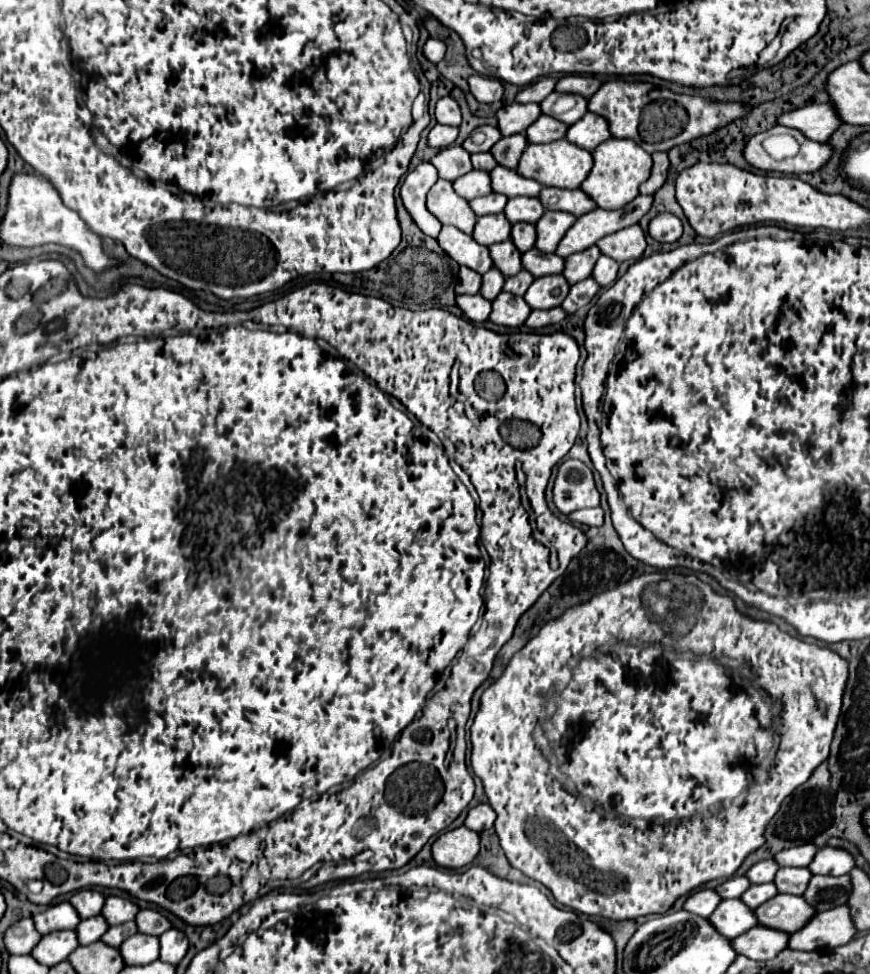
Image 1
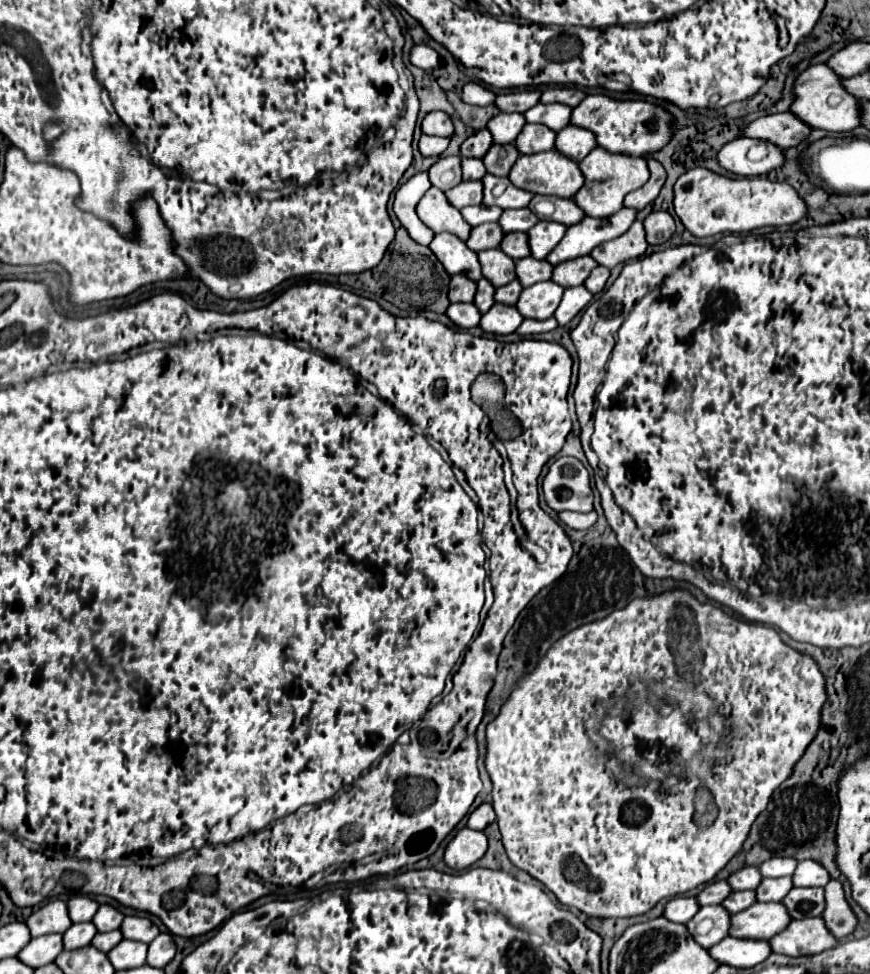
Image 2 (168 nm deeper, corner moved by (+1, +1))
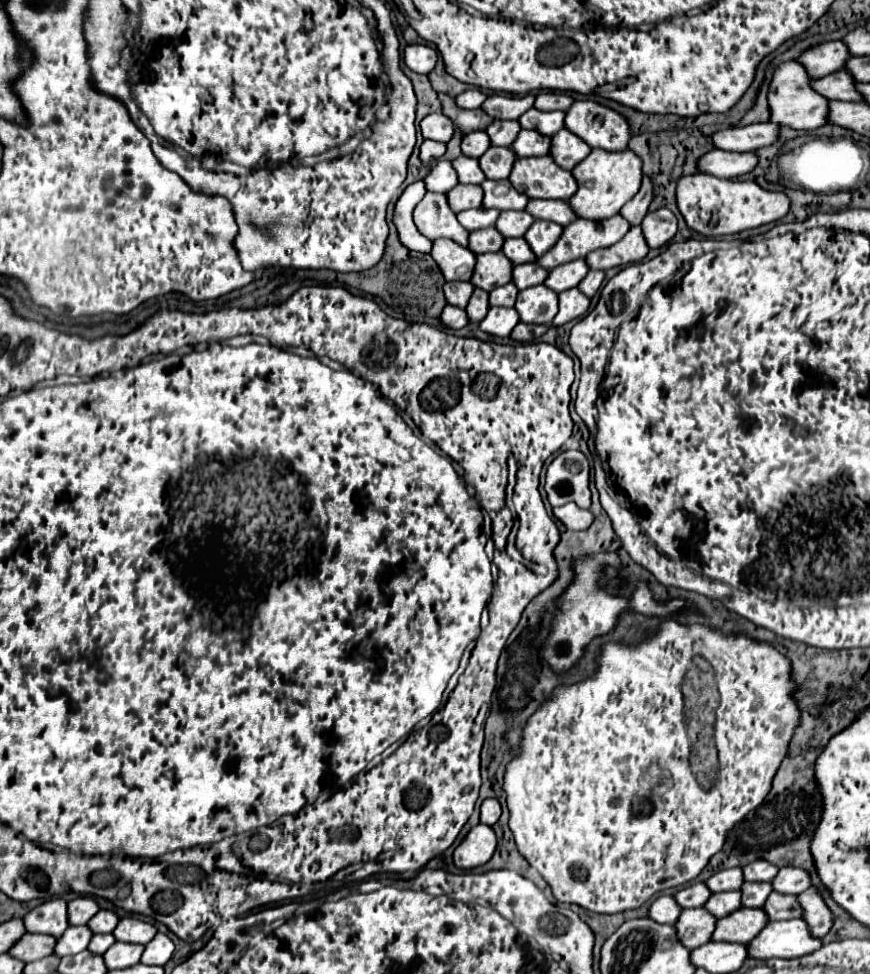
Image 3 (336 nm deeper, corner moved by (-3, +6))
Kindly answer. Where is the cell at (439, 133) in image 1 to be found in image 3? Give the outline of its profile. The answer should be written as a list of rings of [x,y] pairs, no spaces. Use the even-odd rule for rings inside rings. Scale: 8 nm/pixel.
[[[425,139],[421,145],[421,161],[423,163],[431,163],[431,161],[443,157],[443,153],[445,153],[445,143]]]

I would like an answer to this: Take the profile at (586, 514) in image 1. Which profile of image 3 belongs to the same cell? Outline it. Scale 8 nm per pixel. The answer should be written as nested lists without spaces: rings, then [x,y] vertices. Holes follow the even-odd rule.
[[[567,503],[553,509],[555,517],[571,531],[583,531],[593,523],[593,513],[589,509],[581,509],[575,503]]]

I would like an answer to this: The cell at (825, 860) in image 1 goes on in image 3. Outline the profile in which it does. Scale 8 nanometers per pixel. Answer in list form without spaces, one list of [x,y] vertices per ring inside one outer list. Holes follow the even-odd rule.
[[[781,867],[779,875],[773,879],[773,887],[779,893],[799,895],[801,891],[811,887],[811,877],[801,867]]]

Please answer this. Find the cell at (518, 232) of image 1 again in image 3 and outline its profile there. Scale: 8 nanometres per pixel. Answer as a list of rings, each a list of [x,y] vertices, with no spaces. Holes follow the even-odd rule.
[[[509,237],[509,239],[505,239],[501,251],[513,261],[513,265],[529,263],[529,261],[535,261],[537,259],[535,253],[531,251],[529,243],[523,237]]]

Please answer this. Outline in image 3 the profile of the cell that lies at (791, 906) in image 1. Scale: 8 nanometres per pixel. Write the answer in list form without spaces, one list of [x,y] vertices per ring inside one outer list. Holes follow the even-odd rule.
[[[741,907],[727,917],[717,921],[717,929],[713,933],[715,941],[731,941],[731,943],[749,943],[753,941],[763,927],[769,923],[769,917],[763,909]]]

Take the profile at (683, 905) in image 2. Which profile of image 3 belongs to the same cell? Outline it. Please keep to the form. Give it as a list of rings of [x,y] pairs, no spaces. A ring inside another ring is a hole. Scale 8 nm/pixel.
[[[663,895],[663,897],[657,897],[649,909],[649,917],[659,921],[659,923],[671,923],[675,925],[679,915],[681,915],[683,907],[675,901],[673,895]]]

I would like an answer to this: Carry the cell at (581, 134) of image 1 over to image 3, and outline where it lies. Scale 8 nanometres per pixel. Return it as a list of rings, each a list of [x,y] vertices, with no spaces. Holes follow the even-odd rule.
[[[561,129],[553,135],[549,153],[553,155],[555,163],[559,163],[559,167],[573,169],[579,161],[583,161],[587,157],[589,151],[591,151],[591,147],[581,137],[573,135],[569,129]]]

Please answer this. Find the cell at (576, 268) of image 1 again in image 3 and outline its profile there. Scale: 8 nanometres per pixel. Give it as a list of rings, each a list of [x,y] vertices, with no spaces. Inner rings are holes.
[[[579,259],[579,261],[573,261],[573,263],[563,263],[563,267],[555,267],[545,285],[551,287],[553,291],[561,293],[565,289],[571,289],[571,287],[577,287],[579,281],[589,273],[589,265],[585,259]]]

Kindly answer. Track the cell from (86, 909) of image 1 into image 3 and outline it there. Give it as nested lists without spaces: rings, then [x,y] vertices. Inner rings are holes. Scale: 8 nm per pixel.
[[[77,897],[69,901],[69,923],[71,925],[87,925],[89,919],[99,911],[99,905],[93,897]]]

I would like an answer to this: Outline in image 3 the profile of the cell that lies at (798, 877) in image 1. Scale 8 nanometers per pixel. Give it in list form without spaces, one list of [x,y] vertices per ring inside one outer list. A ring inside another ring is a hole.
[[[747,881],[747,883],[743,883],[741,891],[743,891],[745,907],[763,907],[767,897],[773,893],[773,885],[761,883],[761,881]]]

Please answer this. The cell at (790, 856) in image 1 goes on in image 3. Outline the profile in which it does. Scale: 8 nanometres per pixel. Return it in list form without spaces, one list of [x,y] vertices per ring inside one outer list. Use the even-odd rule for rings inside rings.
[[[755,861],[743,867],[745,881],[773,881],[777,873],[779,873],[779,867],[767,861]]]

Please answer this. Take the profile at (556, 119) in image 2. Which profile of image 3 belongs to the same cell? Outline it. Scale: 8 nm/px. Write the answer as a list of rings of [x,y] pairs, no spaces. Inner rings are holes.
[[[529,109],[519,117],[519,123],[523,129],[535,129],[543,135],[555,135],[559,129],[565,127],[565,113],[563,111],[539,111],[539,109]]]

